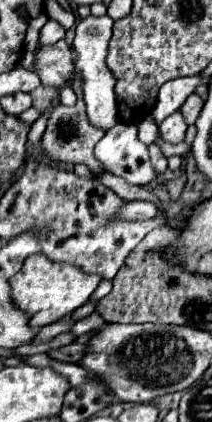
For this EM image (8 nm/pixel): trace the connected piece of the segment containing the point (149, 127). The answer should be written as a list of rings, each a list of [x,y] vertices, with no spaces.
[[[146,116],[138,124],[138,140],[144,144],[152,144],[152,142],[156,142],[156,138],[158,138],[158,126],[152,116]]]

